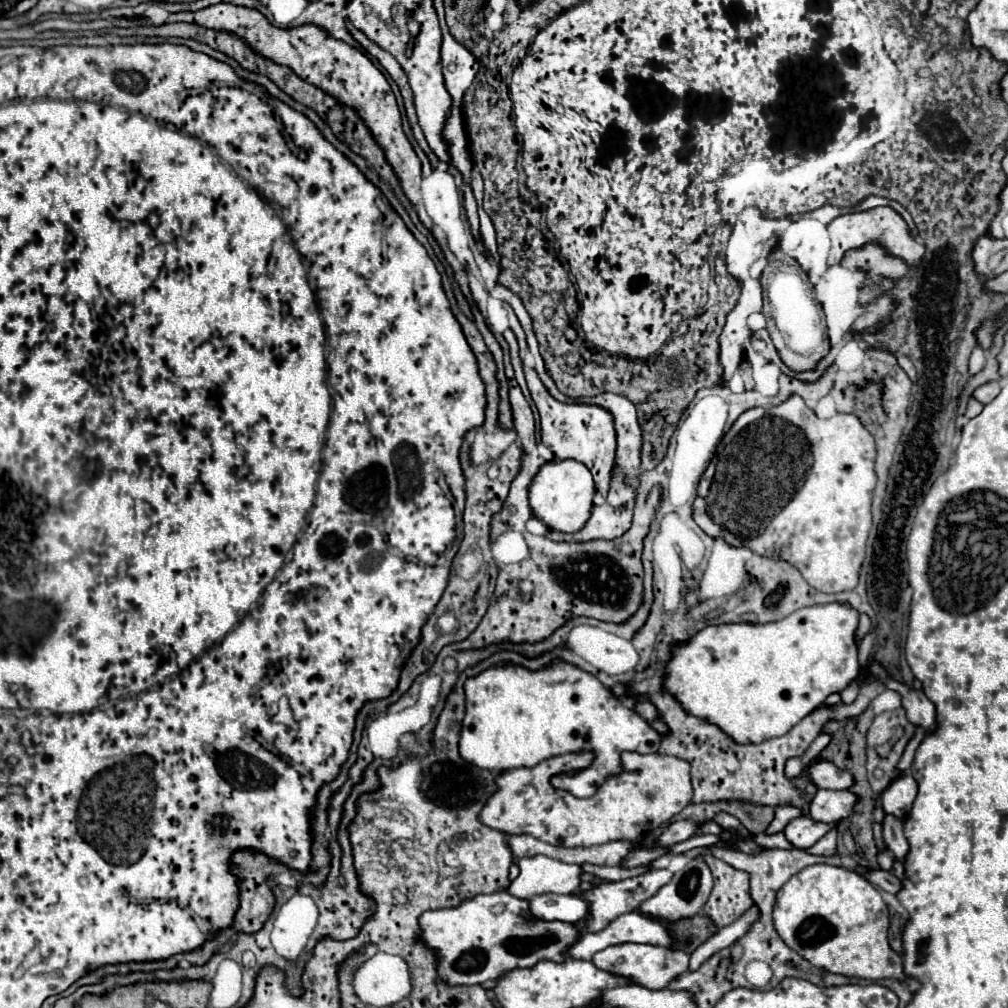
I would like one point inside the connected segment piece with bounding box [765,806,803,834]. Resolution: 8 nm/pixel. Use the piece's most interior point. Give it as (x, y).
(783, 814)

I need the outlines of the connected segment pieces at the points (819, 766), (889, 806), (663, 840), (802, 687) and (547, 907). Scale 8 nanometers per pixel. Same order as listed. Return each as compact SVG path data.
M813 760L805 772L809 774L809 780L817 788L827 788L827 790L847 790L853 784L853 776L847 770L837 768L829 760Z
M903 774L901 778L895 778L887 790L883 792L883 812L893 814L899 820L905 820L913 800L917 796L917 782L911 774Z
M679 820L679 822L673 822L667 826L667 830L659 836L659 840L655 842L655 846L671 846L671 844L677 844L677 842L683 842L687 838L691 838L695 834L695 828L699 824L693 824L689 820Z
M831 602L795 610L787 618L769 624L705 626L693 638L689 638L689 642L677 642L677 646L673 646L673 658L669 658L669 666L665 666L663 670L663 690L673 694L673 698L681 702L681 708L685 712L697 718L705 718L705 722L709 724L715 724L719 730L729 734L733 742L759 744L763 740L787 734L807 714L821 708L829 694L839 694L847 688L847 684L873 676L883 682L885 688L895 690L901 696L901 706L905 708L911 724L933 730L937 726L935 706L923 694L923 690L913 690L897 682L877 660L873 660L871 666L859 664L855 640L857 624L859 612L853 610L849 602Z
M537 894L529 900L529 912L533 920L551 922L555 916L559 922L577 924L587 918L589 902L585 902L579 894Z

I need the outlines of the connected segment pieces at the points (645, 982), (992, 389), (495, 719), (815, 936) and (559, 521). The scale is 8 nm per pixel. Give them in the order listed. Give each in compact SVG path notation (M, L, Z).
M619 944L619 946L609 946L593 956L593 964L599 970L605 970L609 974L617 974L635 986L645 986L649 990L661 990L665 988L671 980L687 972L689 966L689 956L683 950L669 950L669 948L657 948L657 946L647 946L647 944Z
M991 380L991 382L985 382L985 384L981 384L979 388L975 388L973 396L975 396L981 404L989 404L989 402L999 394L999 390L1001 390L1001 384L999 384L997 380Z
M557 658L547 668L527 670L515 664L491 666L477 676L465 680L465 718L461 726L459 738L459 754L465 762L495 772L507 772L521 766L535 766L541 760L551 756L561 756L569 752L591 752L593 762L585 770L577 770L573 774L555 774L551 784L559 790L567 790L577 798L589 798L597 792L597 788L615 774L623 772L621 752L631 750L639 754L655 754L659 750L661 736L651 728L637 712L627 708L613 692L603 686L597 676Z
M829 864L807 866L779 890L773 920L783 942L813 966L865 980L907 980L901 956L887 944L887 904L881 892L853 870Z
M577 460L545 462L529 484L529 506L535 518L543 520L551 530L577 532L585 526L593 508L595 484L591 472Z

